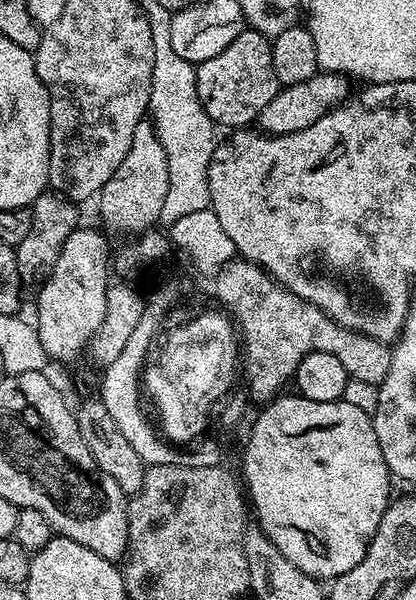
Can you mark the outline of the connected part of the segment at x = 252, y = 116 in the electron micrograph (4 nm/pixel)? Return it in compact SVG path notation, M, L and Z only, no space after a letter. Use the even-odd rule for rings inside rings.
M245 28L218 56L199 63L195 67L198 99L208 117L217 127L248 128L259 119L260 110L274 100L278 83L274 76L274 64L270 61L270 42L257 30Z

